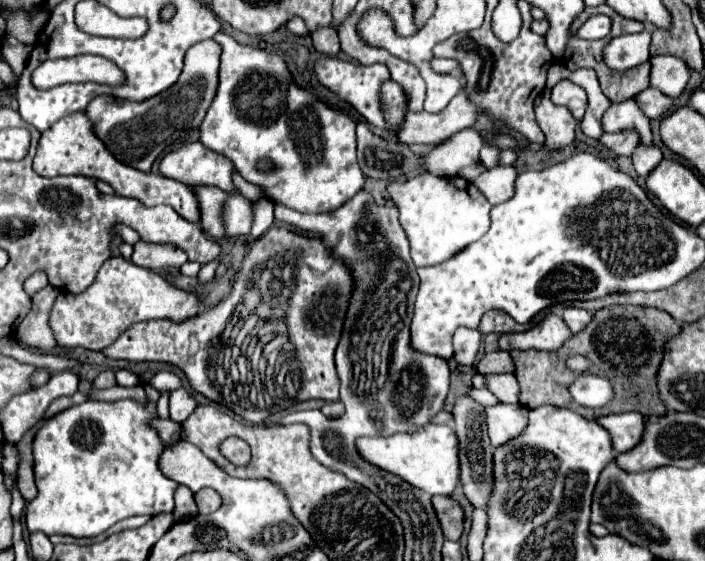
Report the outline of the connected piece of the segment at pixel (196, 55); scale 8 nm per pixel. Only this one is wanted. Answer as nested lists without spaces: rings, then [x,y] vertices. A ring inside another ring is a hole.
[[[202,40],[202,44],[194,44],[186,56],[188,60],[184,62],[178,82],[160,96],[144,102],[122,102],[108,96],[98,96],[86,106],[86,116],[94,126],[94,134],[122,164],[150,172],[154,160],[172,142],[176,142],[186,130],[202,124],[218,88],[220,46],[214,40]]]

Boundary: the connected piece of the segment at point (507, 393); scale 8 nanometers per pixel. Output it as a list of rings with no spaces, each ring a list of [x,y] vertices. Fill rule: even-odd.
[[[482,374],[486,380],[486,388],[498,396],[500,402],[516,404],[518,402],[518,382],[514,374]]]

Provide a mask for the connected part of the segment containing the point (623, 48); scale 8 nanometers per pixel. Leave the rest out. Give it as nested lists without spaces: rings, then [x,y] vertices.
[[[644,30],[640,34],[624,34],[612,38],[606,44],[602,60],[612,70],[628,70],[650,58],[648,48],[650,48],[650,32]]]

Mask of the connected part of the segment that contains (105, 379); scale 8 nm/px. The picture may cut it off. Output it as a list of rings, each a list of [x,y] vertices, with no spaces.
[[[112,370],[100,372],[98,378],[94,380],[94,386],[96,386],[96,388],[110,388],[110,386],[114,386],[114,384],[116,384],[116,380],[114,380],[114,372],[112,372]]]

